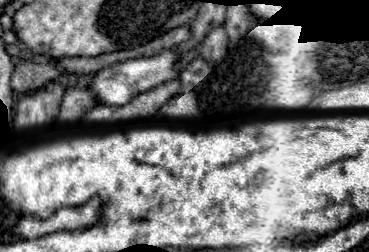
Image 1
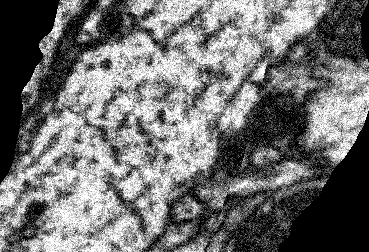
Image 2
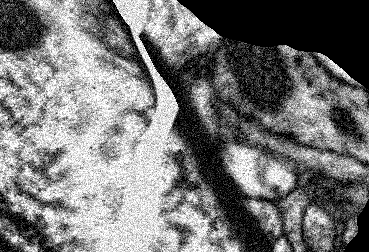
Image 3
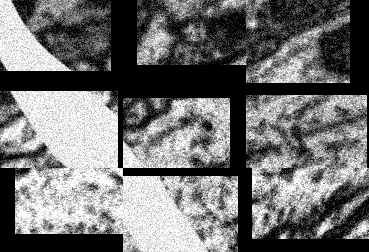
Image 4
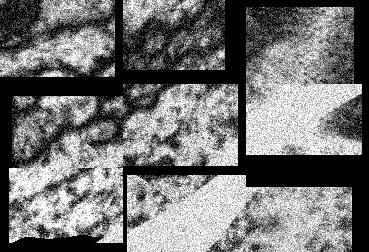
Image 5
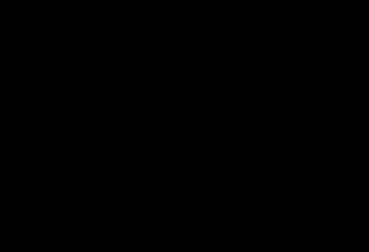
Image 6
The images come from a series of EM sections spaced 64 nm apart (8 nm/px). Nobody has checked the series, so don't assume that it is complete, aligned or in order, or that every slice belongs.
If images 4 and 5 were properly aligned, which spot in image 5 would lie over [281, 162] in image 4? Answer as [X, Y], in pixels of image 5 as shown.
[269, 207]

